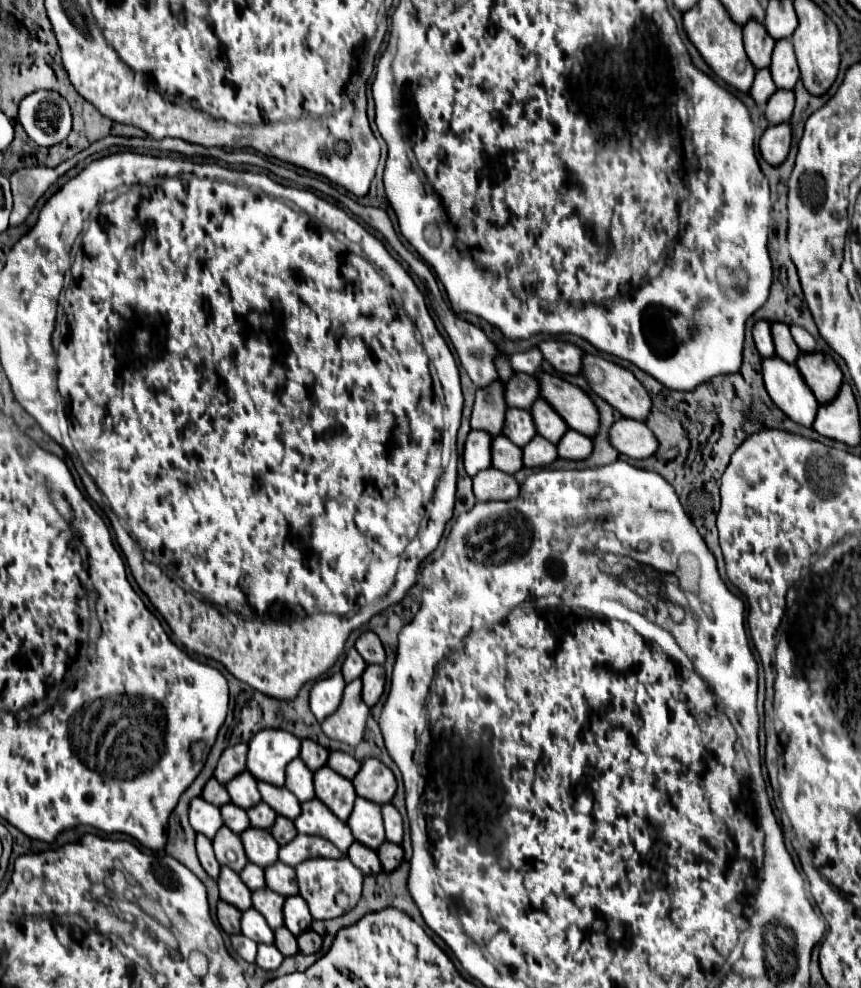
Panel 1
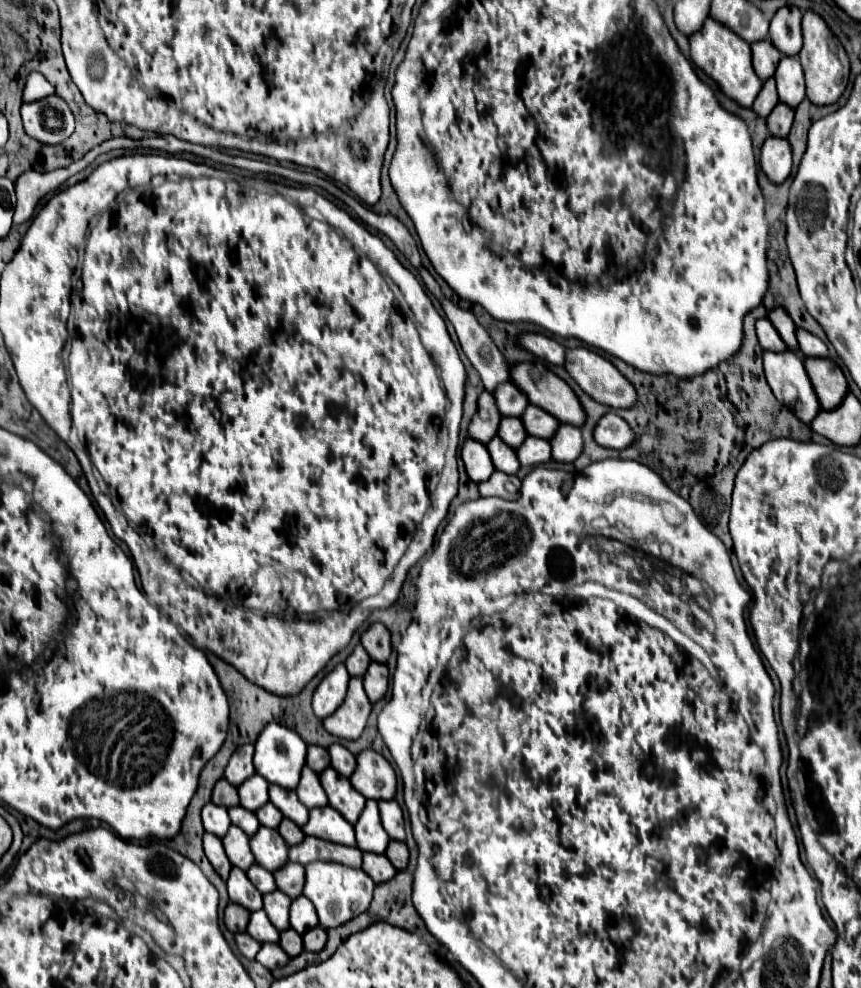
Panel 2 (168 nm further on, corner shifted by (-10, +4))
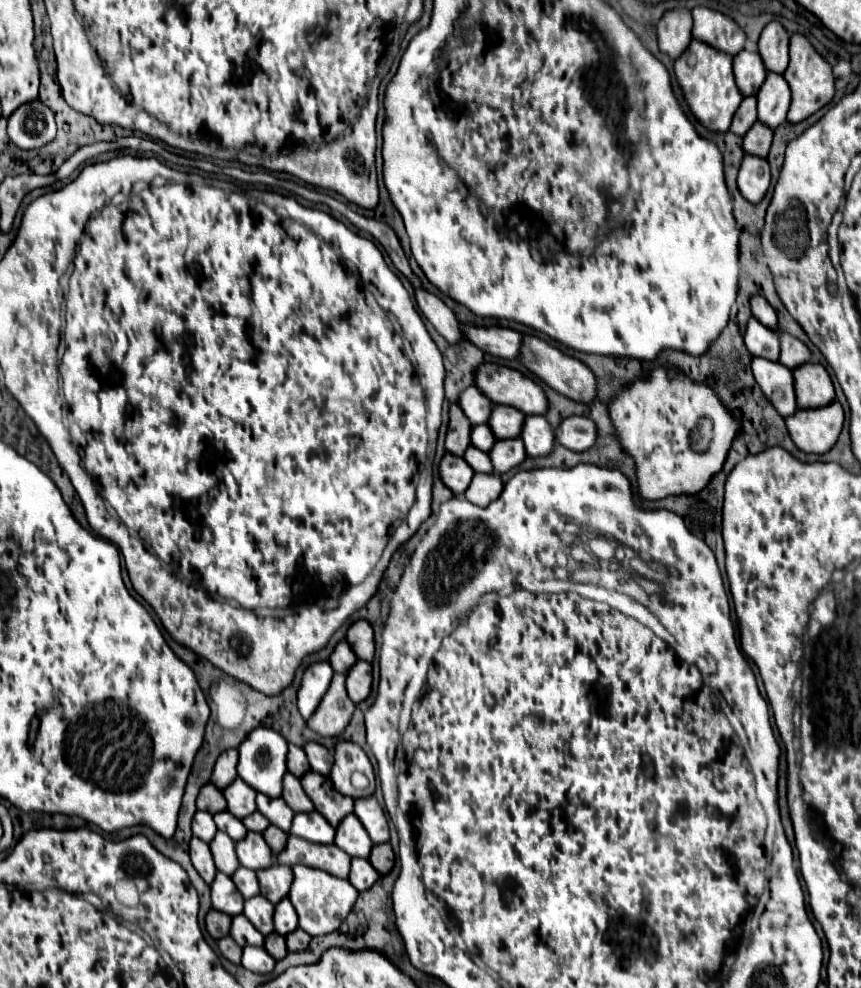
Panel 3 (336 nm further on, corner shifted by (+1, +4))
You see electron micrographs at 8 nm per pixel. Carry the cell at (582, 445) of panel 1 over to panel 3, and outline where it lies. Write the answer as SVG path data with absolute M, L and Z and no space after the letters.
M526 416L520 432L528 456L546 456L554 448L552 426L544 416Z

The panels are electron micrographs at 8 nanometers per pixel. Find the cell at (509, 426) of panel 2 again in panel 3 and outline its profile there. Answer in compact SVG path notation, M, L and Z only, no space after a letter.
M480 424L480 426L472 426L472 432L470 432L470 444L476 446L478 450L482 452L488 452L492 448L492 442L496 438L492 438L492 432L488 430L488 426Z

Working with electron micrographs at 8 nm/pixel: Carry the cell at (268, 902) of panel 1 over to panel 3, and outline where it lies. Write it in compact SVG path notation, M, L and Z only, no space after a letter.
M264 896L248 898L244 902L244 914L256 926L256 930L262 932L264 936L268 936L270 932L274 932L274 922L272 922L274 904L268 902Z

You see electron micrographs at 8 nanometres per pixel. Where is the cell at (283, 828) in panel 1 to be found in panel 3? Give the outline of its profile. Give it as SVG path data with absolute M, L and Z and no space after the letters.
M268 826L268 830L264 832L264 840L268 842L268 846L272 848L274 854L280 854L280 850L284 850L284 846L286 846L288 834L276 826Z

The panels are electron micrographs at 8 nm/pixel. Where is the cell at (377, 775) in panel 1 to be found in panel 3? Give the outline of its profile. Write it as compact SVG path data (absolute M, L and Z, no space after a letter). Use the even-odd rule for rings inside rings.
M340 740L334 746L334 766L330 770L330 780L340 794L346 794L352 798L370 796L374 792L374 770L368 756L358 744L348 742L348 740ZM352 772L366 774L370 780L370 786L366 790L356 790L350 782Z

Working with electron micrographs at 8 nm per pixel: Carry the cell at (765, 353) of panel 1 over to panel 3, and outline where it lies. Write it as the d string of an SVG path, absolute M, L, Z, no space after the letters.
M756 318L748 320L744 342L746 342L746 348L752 356L760 356L760 358L766 358L772 362L778 360L778 354L780 354L778 332L766 328Z

